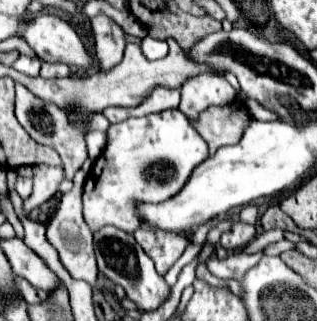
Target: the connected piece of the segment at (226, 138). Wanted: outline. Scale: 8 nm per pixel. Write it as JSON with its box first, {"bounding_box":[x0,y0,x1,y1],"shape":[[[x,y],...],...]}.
{"bounding_box":[193,103,251,155],"shape":[[[233,103],[227,107],[209,107],[203,111],[203,115],[199,115],[193,127],[207,141],[209,155],[213,155],[223,145],[235,145],[249,121],[251,117],[247,109],[239,103]]]}

